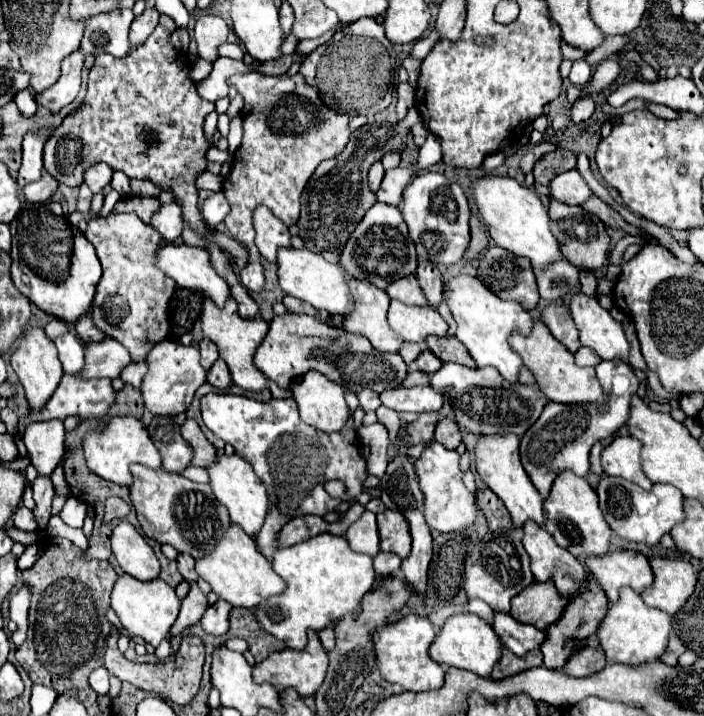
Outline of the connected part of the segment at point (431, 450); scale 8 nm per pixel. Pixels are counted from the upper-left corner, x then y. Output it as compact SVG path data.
M432 443L416 461L416 473L420 477L420 489L426 497L426 521L432 529L440 533L462 533L476 521L476 497L462 483L460 453L456 449L446 449L440 443Z

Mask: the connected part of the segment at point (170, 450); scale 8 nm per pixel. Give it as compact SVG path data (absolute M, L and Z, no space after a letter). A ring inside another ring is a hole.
M156 415L148 423L148 433L162 453L162 467L170 473L182 473L192 461L192 445L180 435L180 425L172 417Z

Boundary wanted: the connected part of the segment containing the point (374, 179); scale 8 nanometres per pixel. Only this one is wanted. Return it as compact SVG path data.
M378 161L376 165L372 165L372 169L370 169L370 173L368 173L368 183L370 183L372 193L378 191L380 183L382 183L382 177L384 177L384 167L382 167L382 163Z

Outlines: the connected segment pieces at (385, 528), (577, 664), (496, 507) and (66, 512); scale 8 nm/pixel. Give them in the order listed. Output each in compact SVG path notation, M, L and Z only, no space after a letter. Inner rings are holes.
M386 509L378 515L378 533L380 533L380 549L392 551L402 559L410 555L410 533L408 523L402 513Z
M588 645L584 649L578 649L570 657L570 661L564 665L564 671L572 673L574 677L586 677L604 669L604 665L606 665L604 651L598 645Z
M488 487L478 489L476 497L478 497L478 507L486 515L490 529L510 529L512 527L508 509L504 507L504 503Z
M70 497L60 511L60 519L70 527L83 527L84 517L86 517L86 505L76 501L74 497Z

